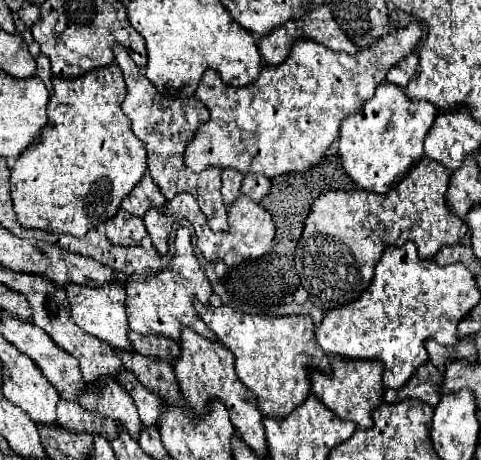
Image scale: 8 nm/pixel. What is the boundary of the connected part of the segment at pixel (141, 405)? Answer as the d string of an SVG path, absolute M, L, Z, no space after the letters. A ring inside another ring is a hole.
M121 368L117 374L117 382L121 386L125 386L125 390L133 396L135 406L139 410L139 418L145 426L155 426L159 412L161 412L161 398L157 398L157 394L153 394L153 390L149 390L147 386L143 386L135 374L127 368Z

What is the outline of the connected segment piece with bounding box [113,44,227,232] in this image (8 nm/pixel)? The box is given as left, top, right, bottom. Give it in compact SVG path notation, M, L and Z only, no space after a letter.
M115 44L113 54L115 54L115 62L123 70L123 78L127 84L127 98L121 104L121 108L129 116L135 136L147 146L147 166L149 166L153 182L159 186L159 190L163 192L163 196L167 200L171 200L179 192L191 192L197 198L203 214L207 216L209 228L213 232L227 230L227 212L225 212L225 204L221 198L221 170L209 166L203 172L195 174L193 170L189 170L183 164L185 144L187 144L187 140L193 138L199 124L203 124L209 118L209 110L195 96L189 96L189 98L177 96L175 98L173 94L159 92L147 80L147 76L143 74L143 68L139 68L133 62L133 58L129 56L129 50L125 46Z

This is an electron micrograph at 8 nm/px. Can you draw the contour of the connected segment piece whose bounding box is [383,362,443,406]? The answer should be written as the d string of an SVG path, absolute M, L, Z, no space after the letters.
M431 362L419 366L419 370L415 370L415 374L407 380L407 384L399 390L385 390L383 400L385 402L401 402L405 398L417 398L427 402L429 406L437 406L439 402L439 382L443 382L443 374L441 370L437 370Z

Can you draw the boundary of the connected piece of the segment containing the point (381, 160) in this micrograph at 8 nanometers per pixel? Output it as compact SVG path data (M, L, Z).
M383 82L375 96L363 104L361 112L349 114L341 122L339 156L347 176L361 190L375 194L389 192L403 174L423 156L423 140L437 116L435 106L427 100L411 100L403 88Z

